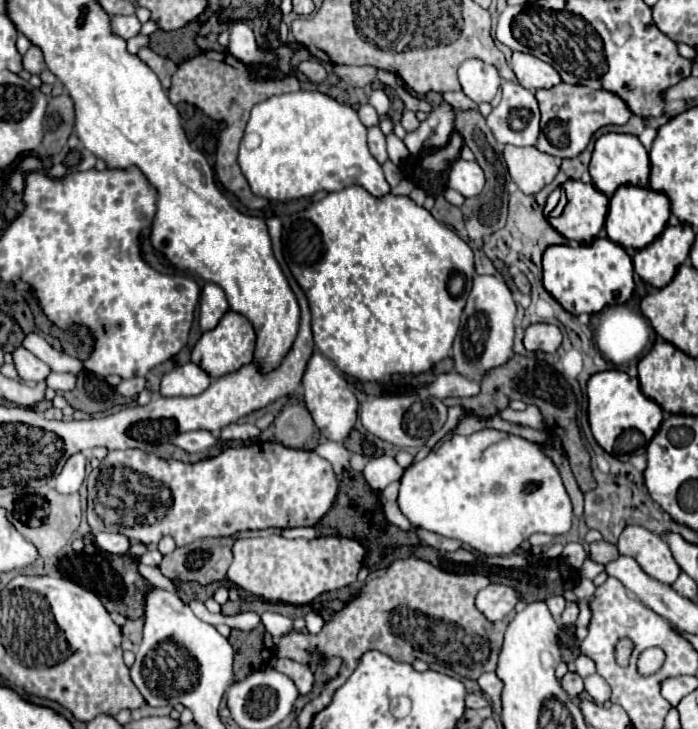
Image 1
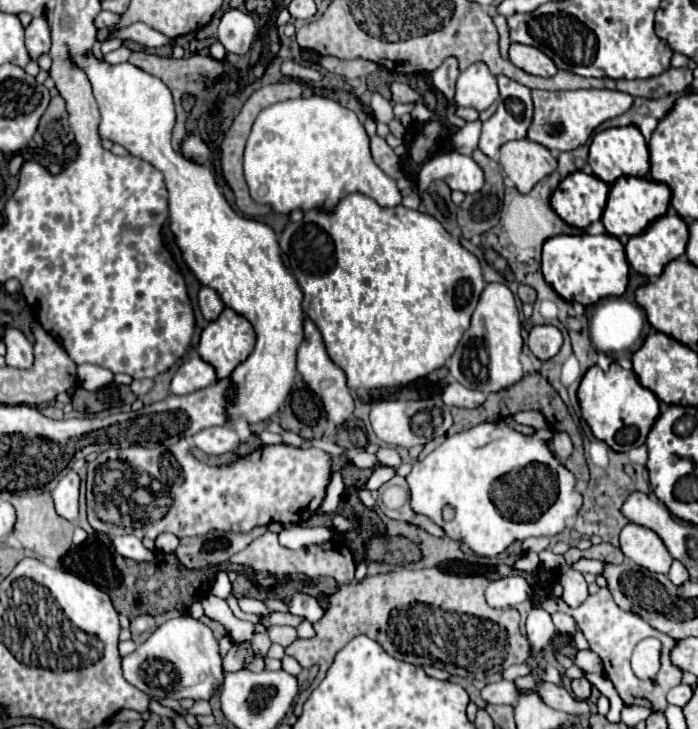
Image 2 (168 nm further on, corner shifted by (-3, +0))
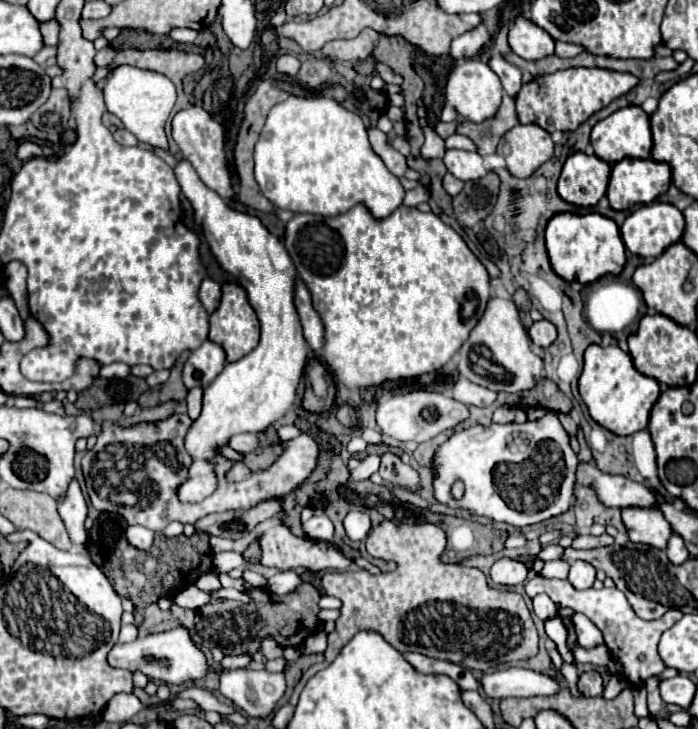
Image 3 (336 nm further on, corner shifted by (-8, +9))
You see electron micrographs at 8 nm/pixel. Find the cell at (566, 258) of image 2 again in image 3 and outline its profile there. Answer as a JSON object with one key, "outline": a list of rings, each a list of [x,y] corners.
{"outline":[[[556,214],[546,226],[546,248],[554,272],[566,282],[580,282],[588,286],[604,276],[618,276],[626,264],[626,248],[620,236],[620,228],[614,220],[592,214]]]}

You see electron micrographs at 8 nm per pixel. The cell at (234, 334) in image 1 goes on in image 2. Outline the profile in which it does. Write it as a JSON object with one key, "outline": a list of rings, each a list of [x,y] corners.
{"outline":[[[225,307],[223,313],[211,321],[199,341],[199,355],[217,371],[217,379],[225,379],[243,363],[255,347],[255,331],[251,323]]]}

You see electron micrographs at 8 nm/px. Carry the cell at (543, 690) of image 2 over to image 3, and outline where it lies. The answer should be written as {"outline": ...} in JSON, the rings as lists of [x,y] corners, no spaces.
{"outline":[[[504,668],[498,672],[484,674],[482,688],[490,698],[508,698],[508,696],[552,696],[560,692],[560,682],[544,672],[526,670],[526,668]]]}

